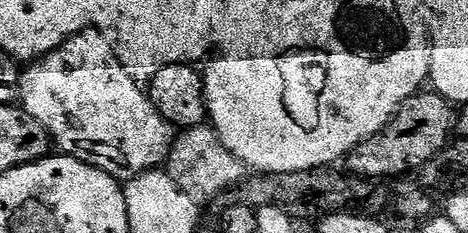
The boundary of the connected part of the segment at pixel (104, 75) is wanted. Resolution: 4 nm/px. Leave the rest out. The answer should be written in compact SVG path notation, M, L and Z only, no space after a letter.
M67 38L56 50L45 53L30 69L22 72L21 107L26 109L44 130L48 130L51 141L58 144L63 153L74 156L85 164L104 170L115 180L134 180L140 174L161 169L170 157L176 135L172 125L161 116L153 104L147 89L131 78L128 70L116 58L112 46L101 38L74 40Z

